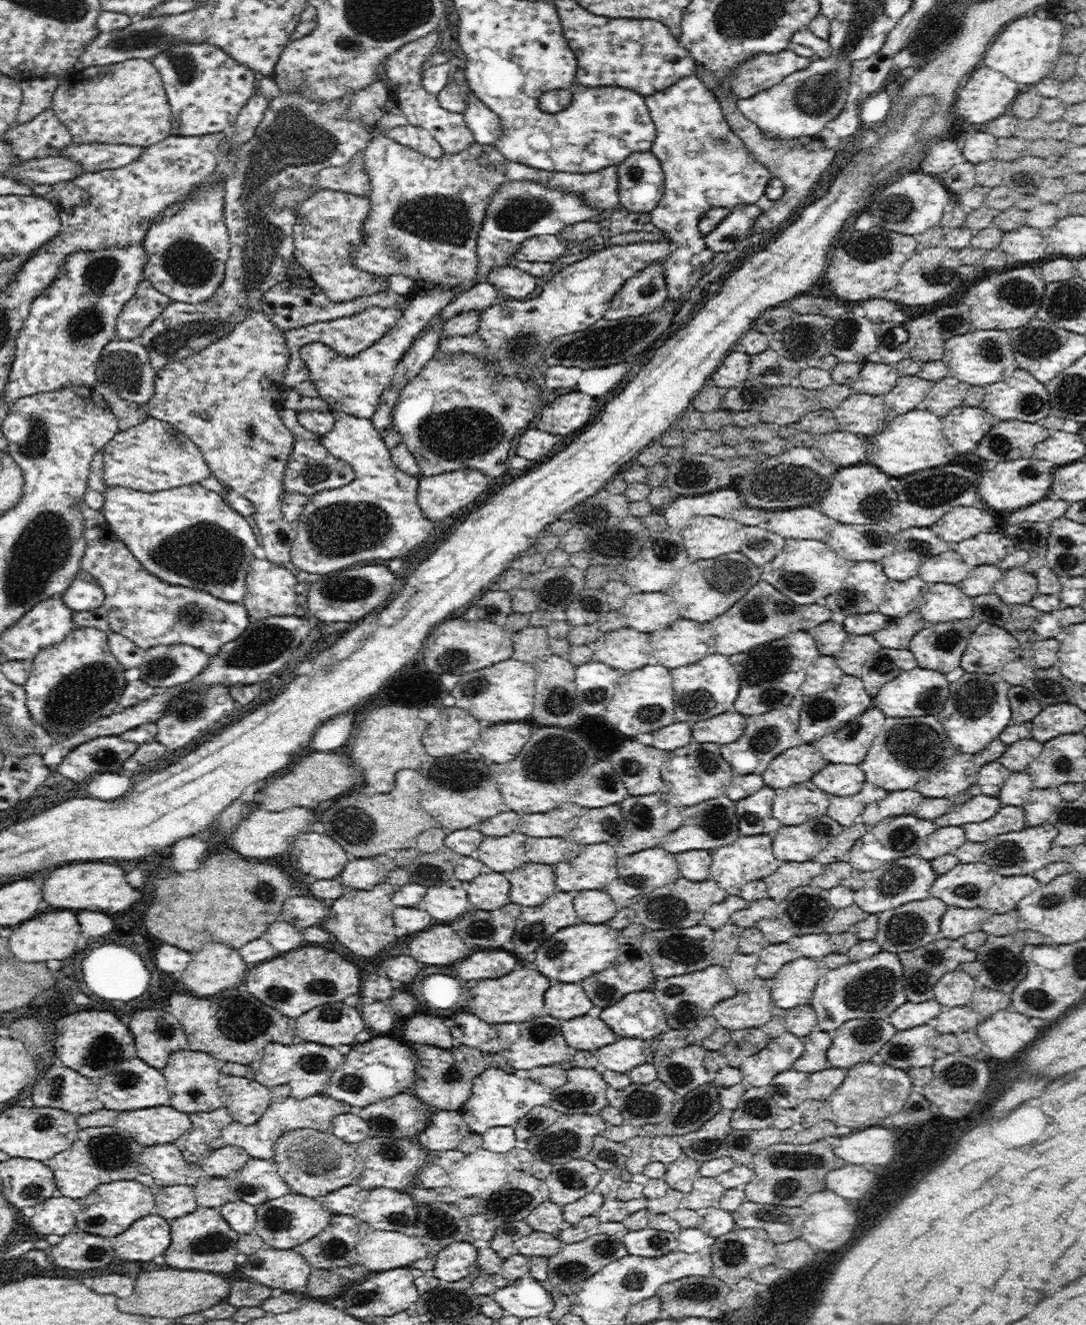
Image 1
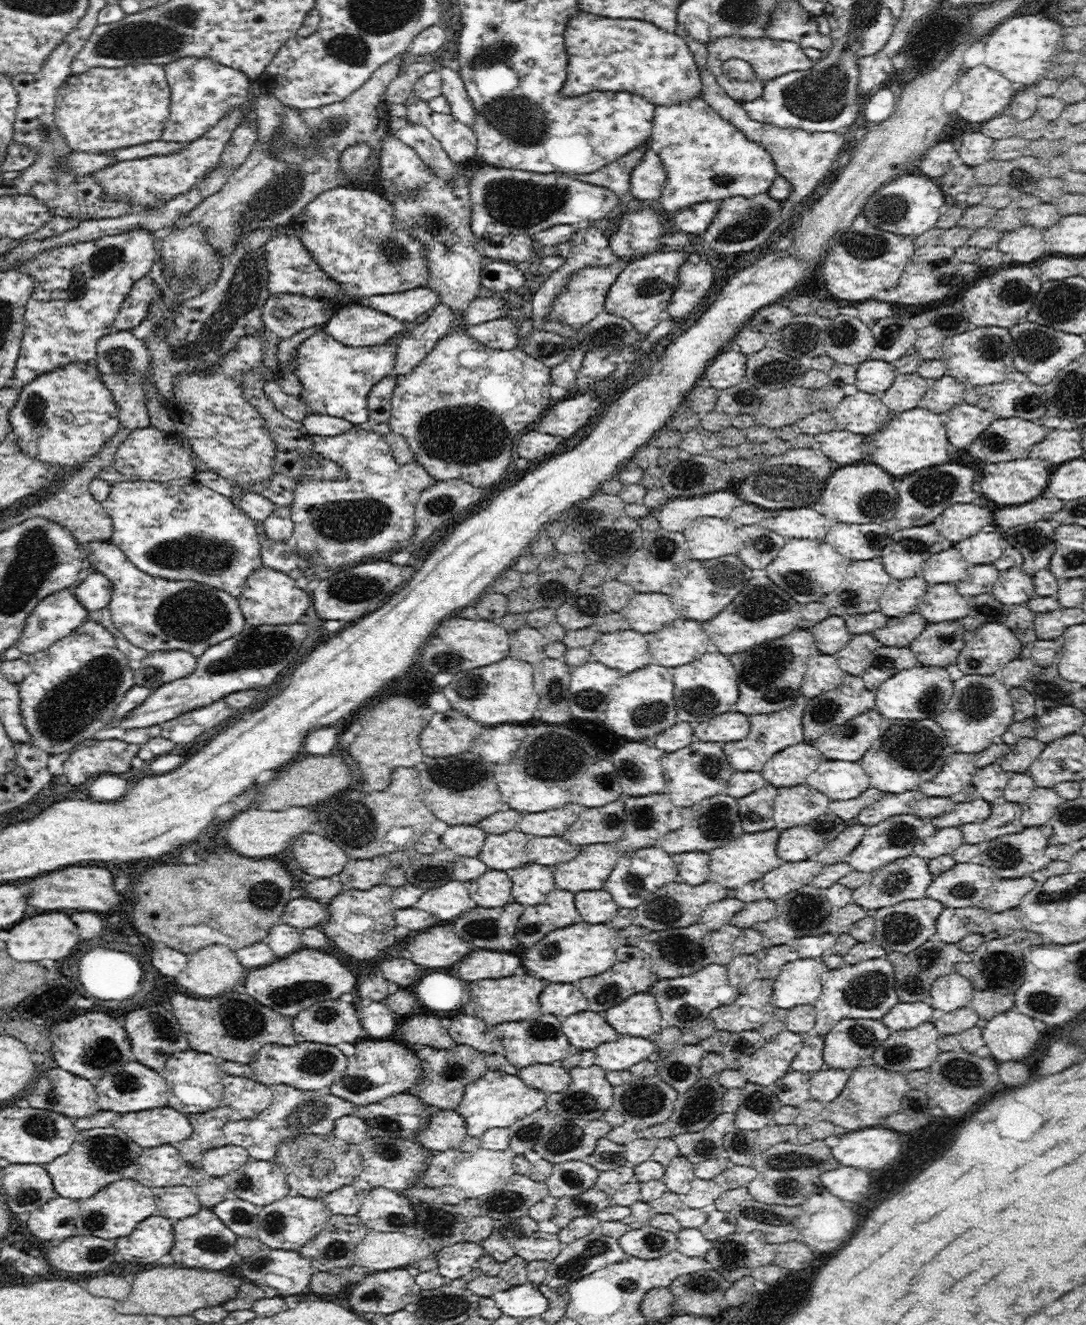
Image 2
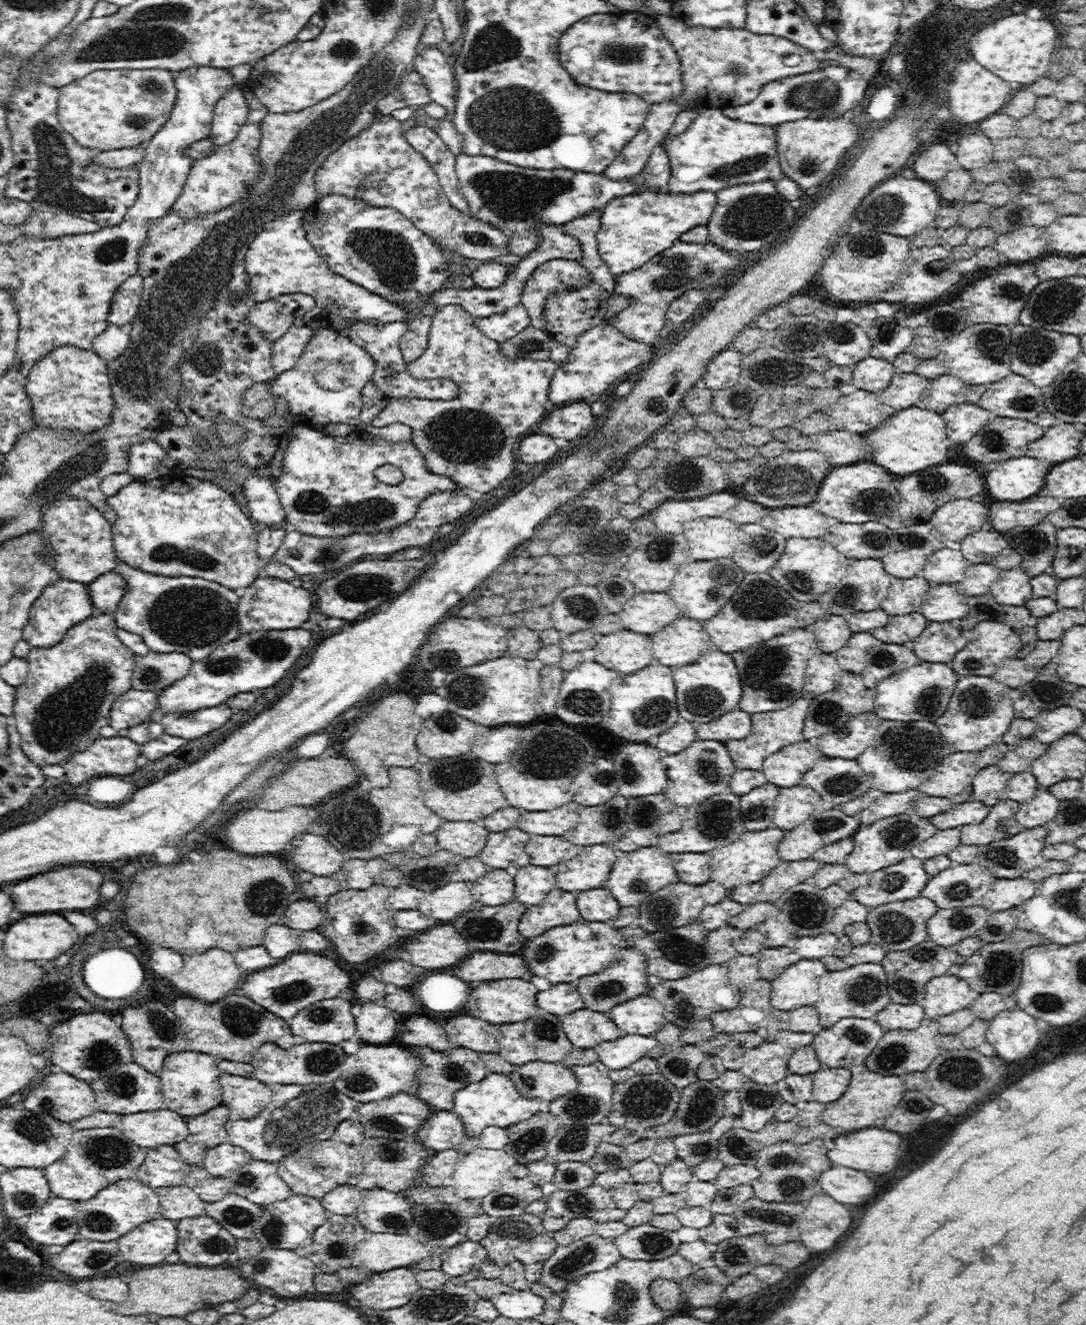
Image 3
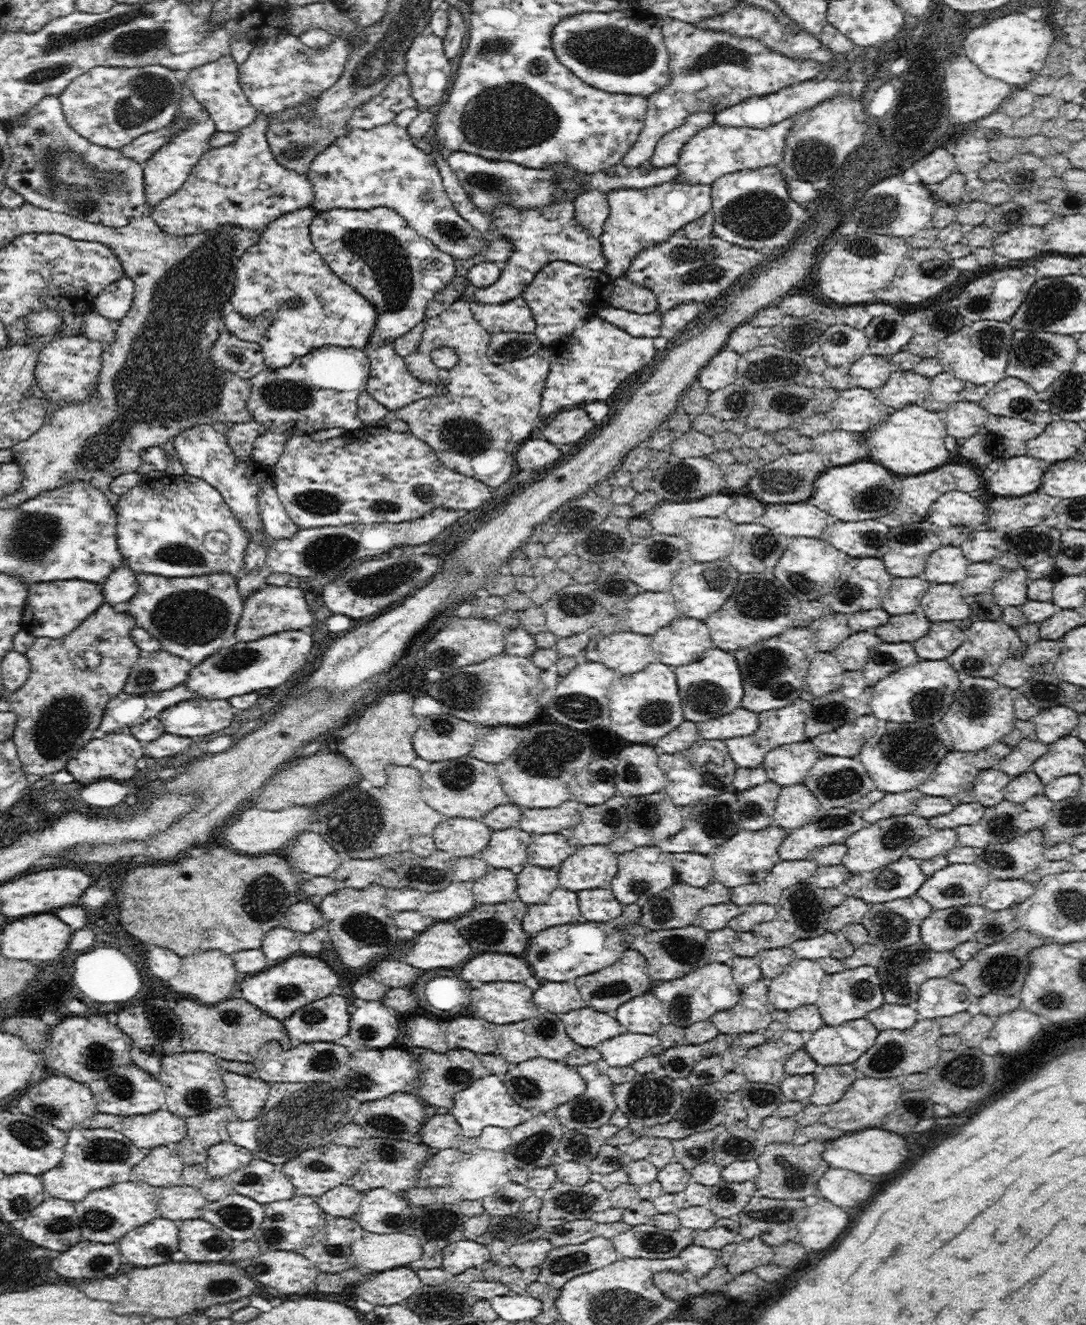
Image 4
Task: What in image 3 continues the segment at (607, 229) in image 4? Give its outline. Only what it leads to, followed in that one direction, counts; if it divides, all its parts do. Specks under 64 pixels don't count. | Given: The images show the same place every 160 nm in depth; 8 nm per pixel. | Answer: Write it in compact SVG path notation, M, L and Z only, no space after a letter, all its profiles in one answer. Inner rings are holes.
M644 190L610 200L603 208L597 234L598 252L614 277L640 268L653 256L673 245L681 234L706 225L712 216L716 195L702 190L694 194Z

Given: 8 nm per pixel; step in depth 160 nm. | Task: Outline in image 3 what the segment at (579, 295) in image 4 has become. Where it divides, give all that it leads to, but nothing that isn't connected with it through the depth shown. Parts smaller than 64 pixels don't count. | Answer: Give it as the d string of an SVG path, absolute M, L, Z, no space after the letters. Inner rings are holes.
M552 259L541 264L526 281L521 303L531 319L531 325L543 329L544 310L550 296L574 287L585 287L591 281L589 272L579 261Z

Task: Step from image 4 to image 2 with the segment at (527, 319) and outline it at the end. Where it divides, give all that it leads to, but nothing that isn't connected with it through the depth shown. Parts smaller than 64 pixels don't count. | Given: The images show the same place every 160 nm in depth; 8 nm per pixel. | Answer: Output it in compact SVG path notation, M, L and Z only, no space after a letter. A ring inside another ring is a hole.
M506 316L488 322L467 325L466 334L488 348L512 350L520 342L518 337L519 320Z

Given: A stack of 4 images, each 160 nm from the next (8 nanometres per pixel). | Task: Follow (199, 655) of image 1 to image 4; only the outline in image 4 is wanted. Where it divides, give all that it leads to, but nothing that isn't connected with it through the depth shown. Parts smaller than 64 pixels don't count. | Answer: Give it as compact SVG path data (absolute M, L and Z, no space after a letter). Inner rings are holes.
M167 650L141 651L122 691L126 694L144 694L171 689L187 680L191 668L189 660Z

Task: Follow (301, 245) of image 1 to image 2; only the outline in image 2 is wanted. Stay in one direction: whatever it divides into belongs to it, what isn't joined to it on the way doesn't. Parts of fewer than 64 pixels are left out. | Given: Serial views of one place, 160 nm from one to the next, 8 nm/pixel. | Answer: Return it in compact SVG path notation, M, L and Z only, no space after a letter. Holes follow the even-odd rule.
M338 186L326 190L306 205L288 222L306 250L318 266L341 287L339 300L341 307L351 305L364 296L392 295L422 287L428 280L426 251L423 244L409 234L395 228L395 216L392 205L382 194L372 189L356 189L352 186Z

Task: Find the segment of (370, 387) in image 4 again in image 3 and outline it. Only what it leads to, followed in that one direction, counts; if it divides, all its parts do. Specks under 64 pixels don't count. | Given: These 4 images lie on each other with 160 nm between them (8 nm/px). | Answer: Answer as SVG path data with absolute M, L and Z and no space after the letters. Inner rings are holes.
M404 320L375 325L354 321L353 323L346 323L341 330L352 342L355 342L363 349L367 349L368 354L376 361L376 373L372 377L372 383L382 393L390 398L452 400L457 395L458 390L453 380L448 378L418 380L407 373L408 362L404 360L399 342L402 334L408 330L408 326L409 323Z

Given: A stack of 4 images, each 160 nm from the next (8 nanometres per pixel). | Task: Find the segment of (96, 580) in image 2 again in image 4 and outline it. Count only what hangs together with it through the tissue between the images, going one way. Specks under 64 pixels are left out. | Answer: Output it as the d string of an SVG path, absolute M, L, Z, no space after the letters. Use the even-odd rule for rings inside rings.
M125 563L102 583L105 602L114 606L118 602L130 601L138 592L139 582L136 573Z

